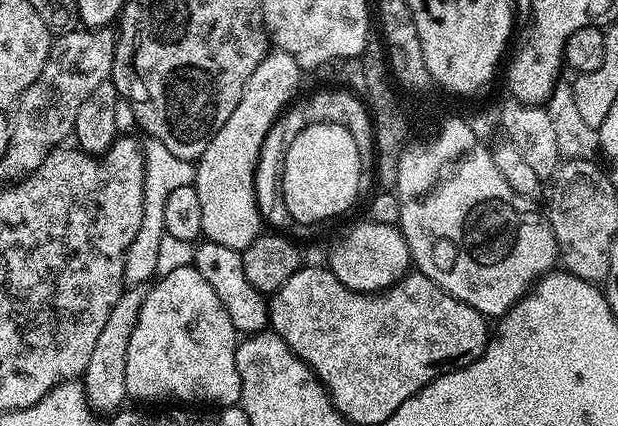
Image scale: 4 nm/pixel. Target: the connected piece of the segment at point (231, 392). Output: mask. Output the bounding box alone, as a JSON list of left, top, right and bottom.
[124,264,242,407]

